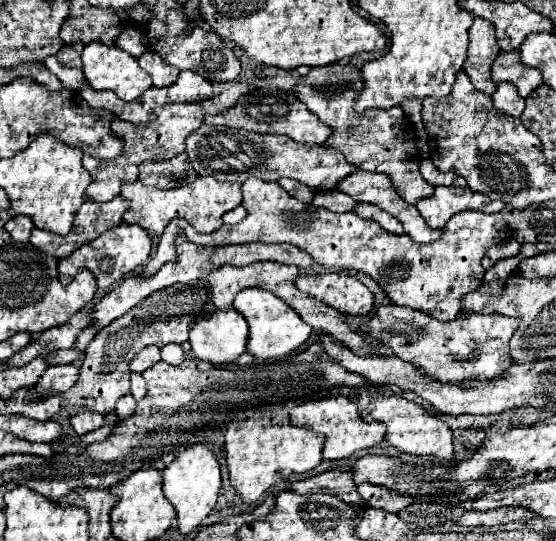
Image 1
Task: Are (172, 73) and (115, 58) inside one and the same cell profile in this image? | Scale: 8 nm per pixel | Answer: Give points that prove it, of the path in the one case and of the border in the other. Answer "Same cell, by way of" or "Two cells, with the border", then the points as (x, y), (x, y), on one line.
Two cells, with the border (138, 59), (141, 70), (145, 70), (152, 77), (153, 87)

